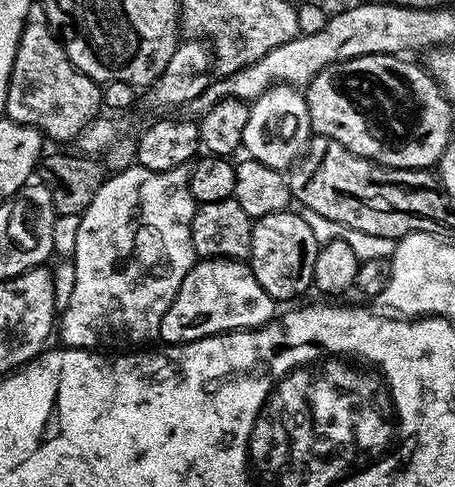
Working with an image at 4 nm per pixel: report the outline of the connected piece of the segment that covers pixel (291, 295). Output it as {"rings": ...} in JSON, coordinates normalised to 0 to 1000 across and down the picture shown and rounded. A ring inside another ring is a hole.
{"rings":[[[626,431],[611,439],[585,439],[558,454],[549,489],[549,548],[567,587],[585,595],[609,620],[642,616],[688,589],[690,530],[699,530],[703,499],[690,489],[681,464],[673,464],[657,433]]]}

